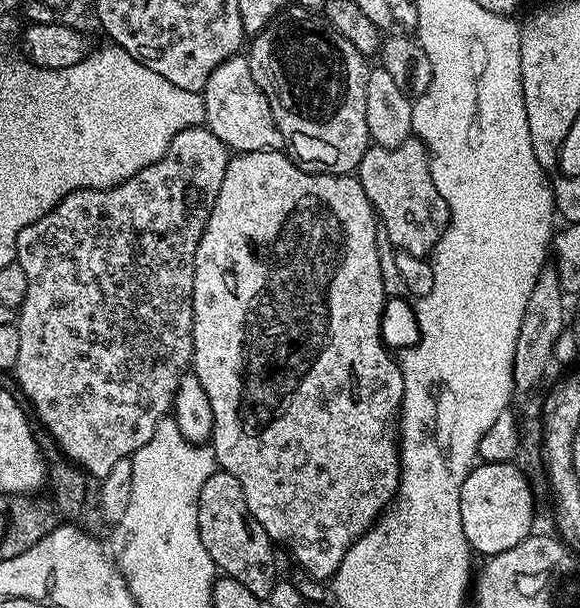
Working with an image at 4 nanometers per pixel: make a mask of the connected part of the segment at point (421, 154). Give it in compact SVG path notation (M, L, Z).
M410 139L402 143L402 147L393 149L372 145L362 155L358 170L366 199L372 205L393 249L422 258L427 258L436 248L450 220L448 204L432 182L429 156L424 142L419 139Z

